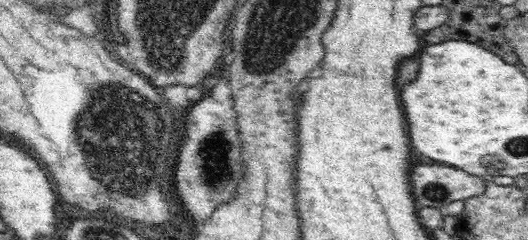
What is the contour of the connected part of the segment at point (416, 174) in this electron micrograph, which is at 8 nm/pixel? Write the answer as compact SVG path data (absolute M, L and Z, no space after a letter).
M419 165L411 171L412 194L420 207L444 210L452 201L461 201L484 192L484 178L441 165Z

